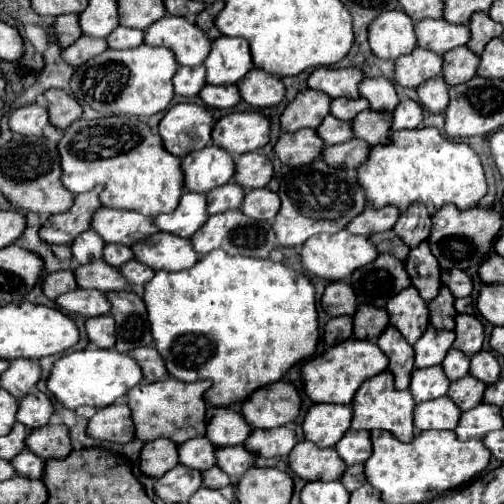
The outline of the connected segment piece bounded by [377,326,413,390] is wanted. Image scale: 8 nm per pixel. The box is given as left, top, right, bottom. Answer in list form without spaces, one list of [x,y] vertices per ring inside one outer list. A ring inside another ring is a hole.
[[[387,326],[385,332],[379,336],[377,346],[385,352],[385,356],[389,358],[389,372],[393,372],[393,380],[395,386],[399,390],[405,390],[409,386],[409,378],[411,378],[411,346],[405,344],[405,338],[393,328]]]

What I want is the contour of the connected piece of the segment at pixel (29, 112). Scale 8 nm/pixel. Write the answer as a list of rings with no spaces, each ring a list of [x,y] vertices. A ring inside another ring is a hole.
[[[27,104],[11,112],[9,116],[9,128],[21,136],[39,136],[47,120],[47,108],[41,108],[37,104]]]

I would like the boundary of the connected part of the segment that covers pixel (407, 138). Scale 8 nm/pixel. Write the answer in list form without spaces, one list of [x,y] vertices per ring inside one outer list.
[[[413,128],[413,130],[397,130],[391,132],[389,144],[379,144],[369,148],[367,160],[357,168],[357,182],[361,184],[365,198],[373,208],[395,206],[399,210],[409,208],[413,202],[421,202],[427,208],[439,210],[443,204],[455,204],[459,210],[467,210],[477,206],[477,202],[487,194],[487,182],[483,174],[483,166],[479,156],[463,142],[449,140],[439,134],[437,128]]]

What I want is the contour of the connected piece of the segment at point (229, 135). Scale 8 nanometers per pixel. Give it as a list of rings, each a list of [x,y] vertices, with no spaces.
[[[259,112],[227,114],[215,124],[211,142],[231,156],[259,150],[269,142],[269,120]]]

